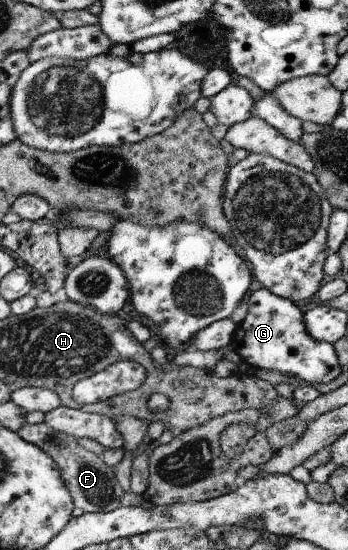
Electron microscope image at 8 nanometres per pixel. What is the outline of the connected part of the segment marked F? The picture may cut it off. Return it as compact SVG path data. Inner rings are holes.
M25 423L19 428L17 434L25 442L41 448L55 462L56 469L60 472L61 480L65 483L75 508L81 508L83 513L96 513L101 510L108 513L121 507L119 500L123 491L113 475L114 467L109 468L100 456L95 456L87 452L85 448L81 448L76 438L51 430L45 423Z

